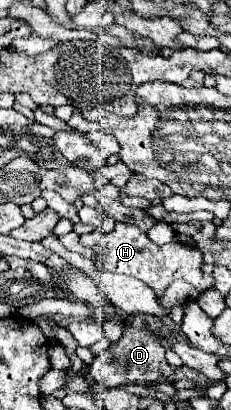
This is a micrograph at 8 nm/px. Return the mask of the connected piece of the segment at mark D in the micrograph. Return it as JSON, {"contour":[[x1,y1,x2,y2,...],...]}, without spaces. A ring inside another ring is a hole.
{"contour":[[132,313,124,317,124,333,122,337,112,343,106,351,94,357,94,363,90,365,90,375,100,387,120,387,128,383,144,385,144,383,172,383,176,379,188,379,194,383,196,389,206,389,210,381,196,369,192,367,172,367,166,361,166,347,160,339,160,329,162,329,162,319,158,315,148,315,148,313]]}

